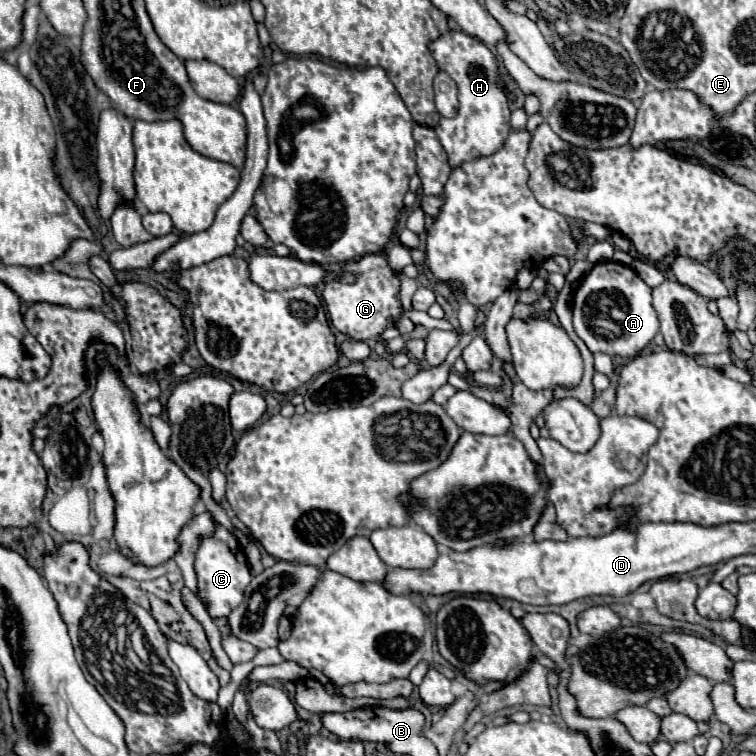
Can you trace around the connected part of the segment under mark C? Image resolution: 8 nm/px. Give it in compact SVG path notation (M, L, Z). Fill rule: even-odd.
M220 524L216 528L214 536L204 538L200 544L200 550L196 554L196 574L198 574L200 596L210 602L210 606L208 606L210 616L228 616L244 600L244 588L252 580L244 548Z

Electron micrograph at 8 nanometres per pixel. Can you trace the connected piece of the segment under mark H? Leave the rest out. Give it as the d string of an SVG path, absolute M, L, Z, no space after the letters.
M448 30L440 38L428 44L438 70L452 76L458 86L458 116L452 120L442 120L434 130L448 154L450 168L460 166L460 162L470 162L472 158L496 154L504 144L510 128L510 104L506 90L500 82L498 58L496 54L484 46L478 38L468 36L460 30Z

